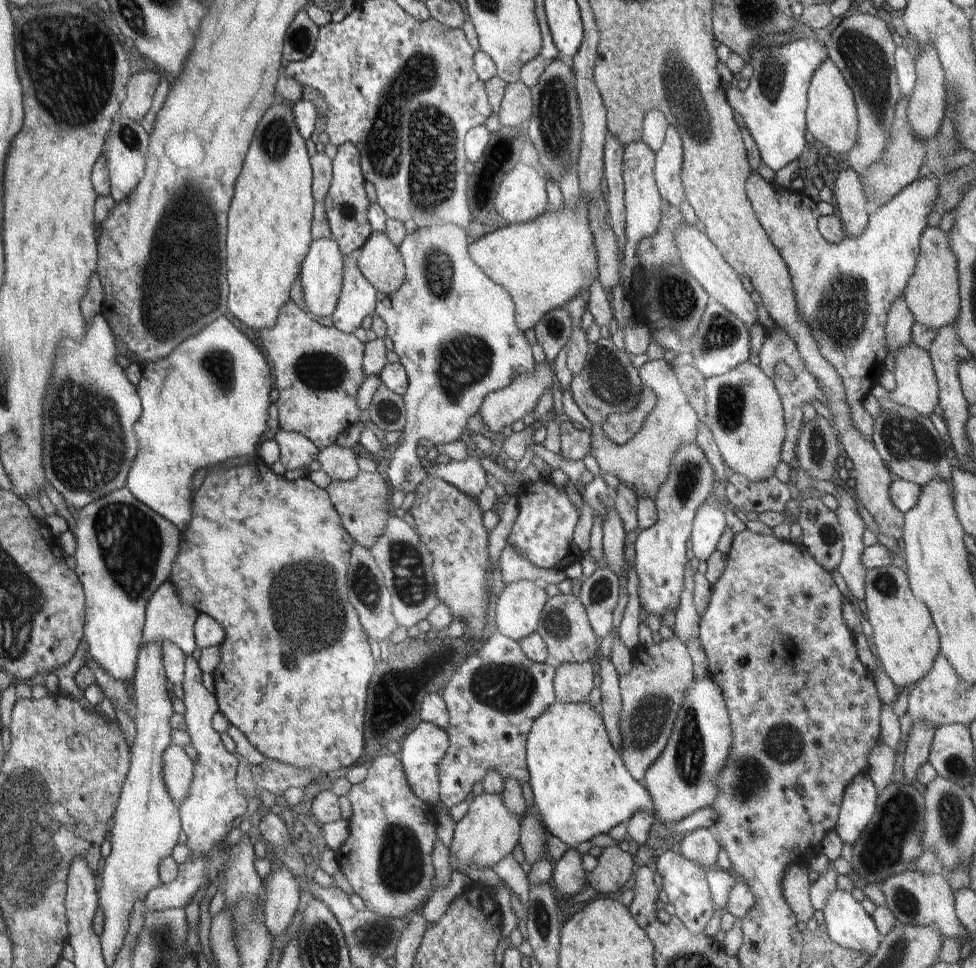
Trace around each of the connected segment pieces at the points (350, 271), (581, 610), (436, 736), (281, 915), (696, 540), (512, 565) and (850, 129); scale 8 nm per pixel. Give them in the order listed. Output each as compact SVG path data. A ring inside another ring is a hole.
M355 255L343 257L343 264L342 290L331 317L338 330L353 334L362 326L364 318L375 314L378 291L362 276Z
M557 594L548 597L542 610L537 632L545 642L546 648L552 656L562 663L590 662L597 658L600 640L590 626L586 608L578 596L572 594Z
M421 721L399 746L398 757L403 766L406 780L412 792L425 803L435 804L440 800L440 784L438 782L438 762L444 758L448 750L449 738L447 730L442 730L430 722Z
M278 866L274 874L269 874L263 882L262 891L266 894L264 896L264 926L268 928L270 936L281 936L287 932L292 920L298 910L300 904L300 890L298 882L294 880L292 872L286 866Z
M707 500L696 510L693 518L690 542L692 552L698 560L708 560L717 551L717 545L727 522L724 511Z
M508 543L502 550L499 562L502 580L507 585L520 582L521 580L532 581L542 585L557 585L568 578L565 570L536 568L534 564L530 564L516 548L512 548Z
M829 57L812 74L807 92L806 130L822 146L830 150L831 155L839 157L855 146L857 140L858 117L854 94L847 85L844 76Z

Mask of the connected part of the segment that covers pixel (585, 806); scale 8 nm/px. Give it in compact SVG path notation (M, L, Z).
M556 701L534 719L525 744L526 762L534 794L536 810L540 812L542 826L552 836L560 838L568 847L590 840L600 834L608 834L617 824L630 820L636 812L646 812L656 817L650 794L645 785L632 778L612 746L604 726L601 712L589 701L583 703L561 703Z

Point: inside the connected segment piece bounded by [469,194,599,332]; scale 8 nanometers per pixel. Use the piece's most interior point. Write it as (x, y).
(543, 264)

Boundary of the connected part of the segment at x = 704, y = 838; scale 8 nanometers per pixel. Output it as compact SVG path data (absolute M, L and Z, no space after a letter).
M698 828L686 833L681 840L682 856L703 868L714 868L720 845L713 830Z

